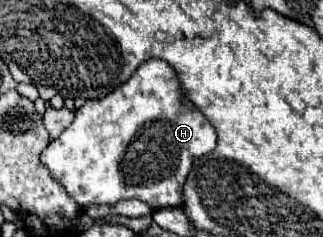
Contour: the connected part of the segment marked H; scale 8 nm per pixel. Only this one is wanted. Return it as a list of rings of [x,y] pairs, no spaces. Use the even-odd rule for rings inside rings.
[[[151,59],[139,67],[127,83],[103,99],[87,101],[75,111],[73,123],[53,139],[41,155],[43,167],[59,181],[67,195],[75,199],[81,209],[91,205],[117,205],[119,201],[139,199],[151,207],[151,211],[177,207],[181,203],[183,183],[191,171],[193,159],[215,149],[215,129],[193,109],[187,101],[179,101],[179,83],[175,71],[159,59]]]

